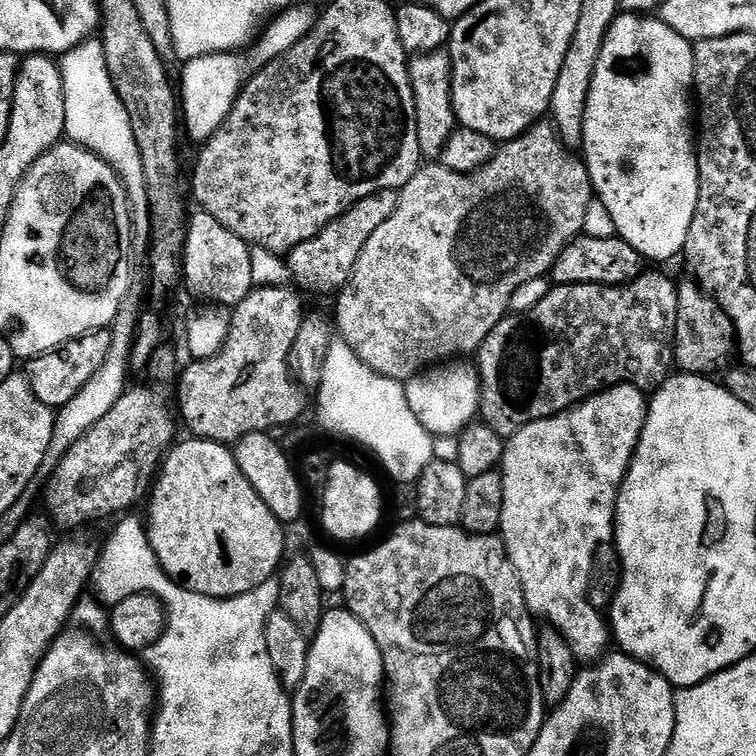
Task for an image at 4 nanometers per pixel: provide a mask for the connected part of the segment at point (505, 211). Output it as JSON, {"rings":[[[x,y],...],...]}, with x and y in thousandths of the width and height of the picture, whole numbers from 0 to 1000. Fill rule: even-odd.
{"rings":[[[710,161],[689,180],[671,187],[657,200],[656,208],[631,226],[598,226],[583,216],[571,214],[569,220],[557,221],[548,235],[529,251],[526,276],[521,280],[521,286],[484,320],[472,344],[466,370],[448,388],[450,403],[444,407],[443,427],[447,430],[448,443],[466,459],[468,468],[474,468],[474,474],[479,474],[484,484],[489,484],[489,489],[497,491],[497,476],[503,476],[503,489],[499,493],[508,496],[513,492],[513,487],[524,487],[524,476],[529,476],[529,481],[540,487],[540,492],[534,492],[534,505],[538,505],[573,484],[598,479],[604,474],[619,474],[623,466],[624,470],[634,467],[636,458],[640,456],[640,448],[655,437],[668,418],[673,417],[680,389],[685,389],[685,384],[690,384],[696,373],[706,373],[706,368],[713,365],[724,366],[735,351],[737,341],[761,320],[763,312],[772,307],[775,286],[786,267],[783,235],[778,229],[778,220],[746,189],[745,181],[729,163],[725,163],[726,165],[720,163],[725,161]]]}

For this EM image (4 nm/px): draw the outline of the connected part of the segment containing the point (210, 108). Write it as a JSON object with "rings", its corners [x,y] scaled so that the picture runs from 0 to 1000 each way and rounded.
{"rings":[[[284,69],[282,74],[263,74],[247,81],[243,89],[243,108],[238,112],[241,131],[241,161],[246,175],[263,188],[274,188],[307,149],[319,120],[329,104],[331,90],[312,69]]]}

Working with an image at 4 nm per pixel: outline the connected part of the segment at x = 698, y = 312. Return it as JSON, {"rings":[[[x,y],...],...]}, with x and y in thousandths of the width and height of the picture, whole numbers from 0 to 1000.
{"rings":[[[925,374],[898,377],[899,393],[897,394],[897,426],[894,427],[894,459],[892,462],[892,481],[901,493],[911,497],[931,497],[942,495],[951,484],[952,476],[958,476],[968,466],[968,439],[971,444],[971,425],[943,393],[938,392]]]}

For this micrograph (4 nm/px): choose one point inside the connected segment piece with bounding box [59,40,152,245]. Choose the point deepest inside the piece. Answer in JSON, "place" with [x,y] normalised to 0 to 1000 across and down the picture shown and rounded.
{"place":[128,159]}

